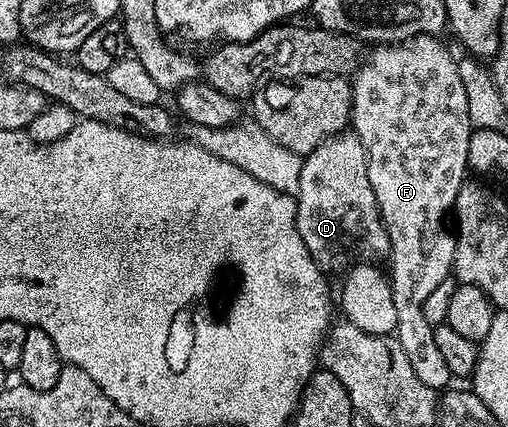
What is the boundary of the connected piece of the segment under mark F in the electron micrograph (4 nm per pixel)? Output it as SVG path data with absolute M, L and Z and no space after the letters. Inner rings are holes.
M415 36L413 40L406 40L402 44L381 44L373 47L371 49L373 52L369 56L367 53L363 57L360 67L356 69L350 80L352 86L352 118L350 128L351 131L356 133L356 137L359 138L366 150L370 186L374 186L374 194L380 207L380 217L384 223L386 234L390 238L390 261L392 260L390 283L392 285L392 293L394 294L394 310L398 310L398 322L396 323L394 335L396 341L402 346L402 350L406 350L406 358L410 358L410 366L414 366L414 374L418 374L418 378L422 382L426 382L426 386L437 390L447 389L453 383L454 377L451 374L450 367L446 366L446 361L442 358L441 351L435 345L434 326L426 318L422 302L438 287L438 282L445 280L453 271L452 263L456 257L456 238L450 231L449 225L448 228L444 225L444 219L447 216L449 219L458 198L458 190L466 183L466 177L469 175L468 151L470 150L470 138L474 131L470 122L470 106L466 106L466 90L462 87L462 78L458 78L457 57L454 58L448 53L448 48L442 41L443 39L434 36Z

